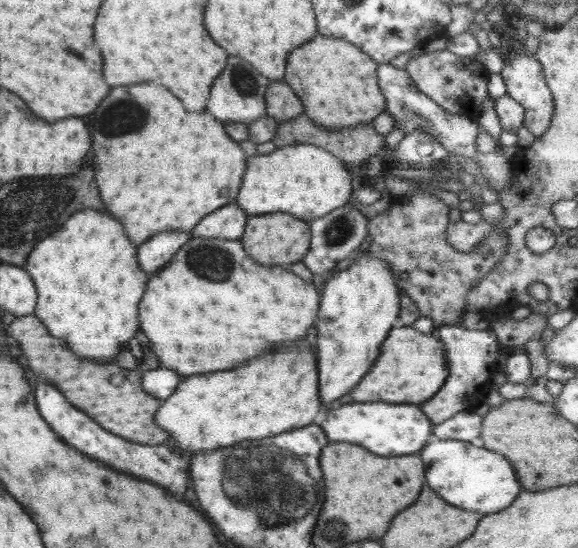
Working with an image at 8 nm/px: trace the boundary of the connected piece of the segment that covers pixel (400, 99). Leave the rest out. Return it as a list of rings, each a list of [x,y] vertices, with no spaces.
[[[381,63],[377,69],[377,76],[378,86],[386,101],[386,111],[393,114],[395,126],[405,130],[405,135],[415,130],[425,130],[453,155],[473,158],[473,155],[478,153],[475,141],[481,129],[477,118],[472,119],[441,109],[428,95],[417,89],[404,69],[398,69],[389,63]]]

